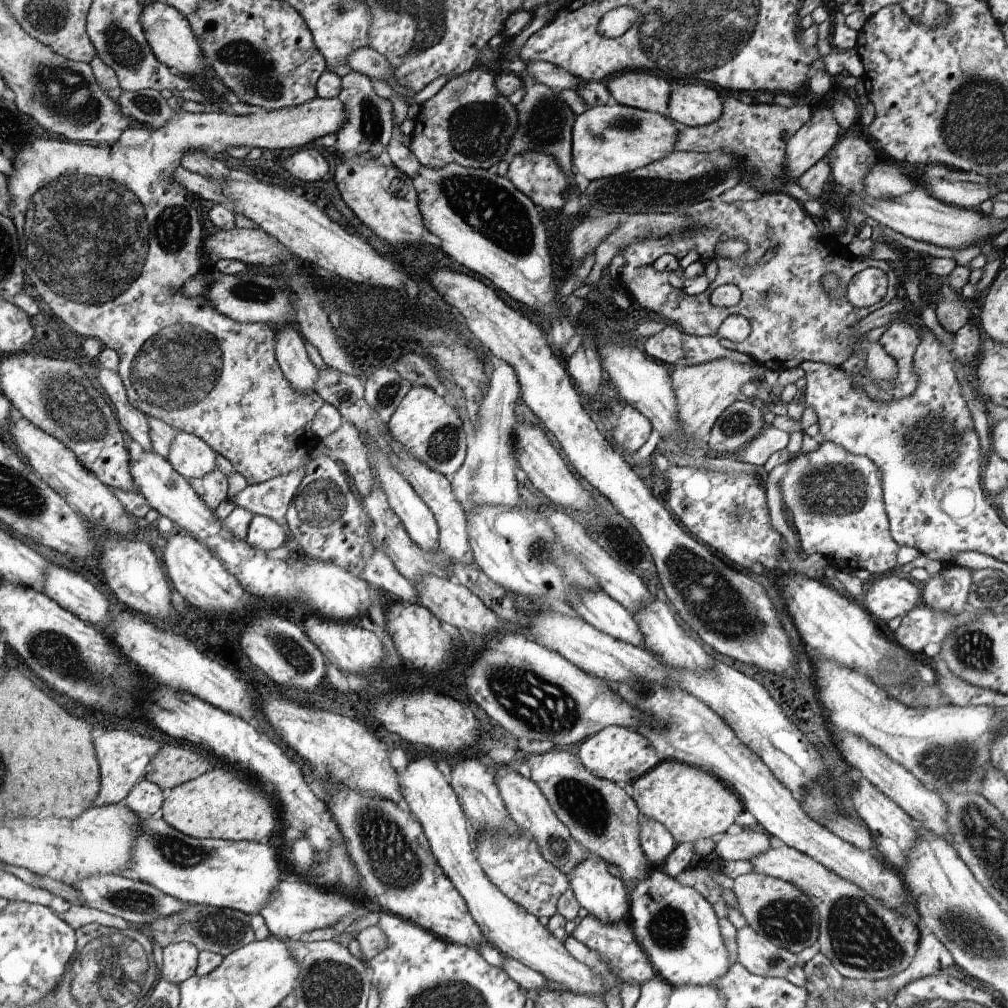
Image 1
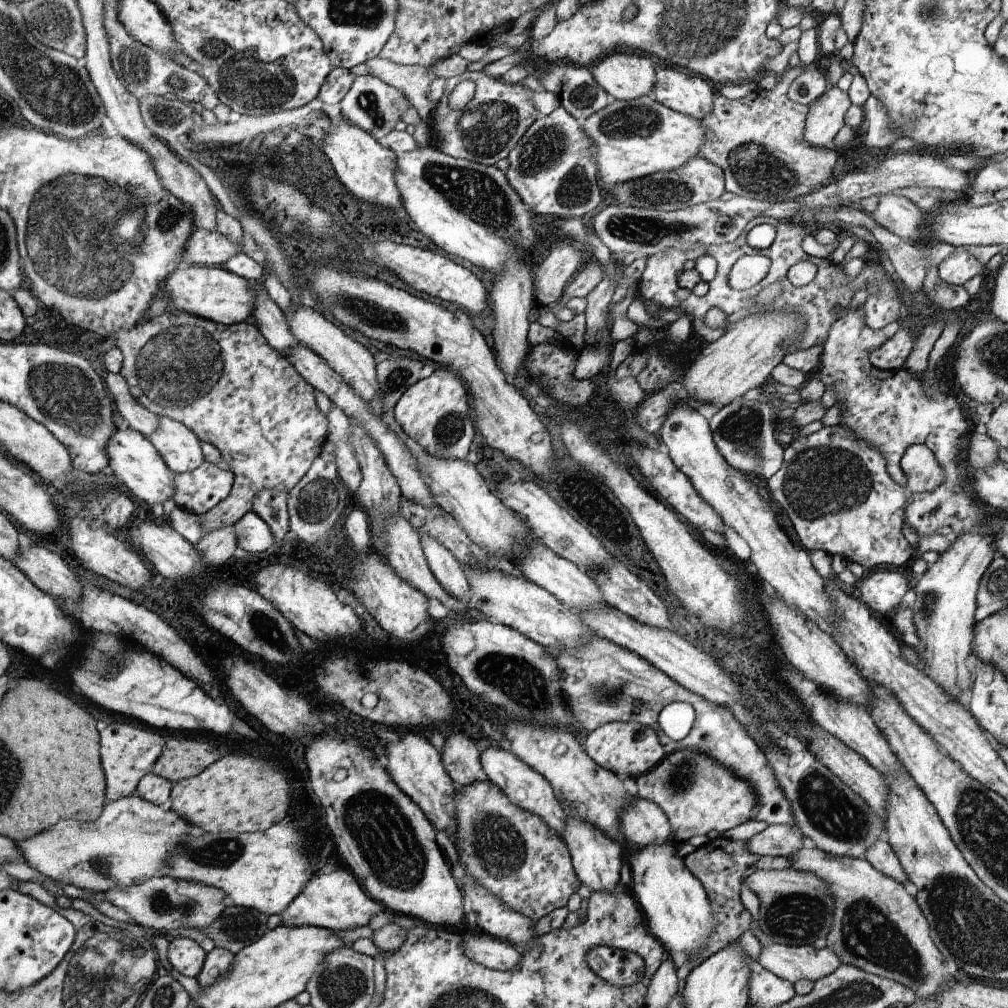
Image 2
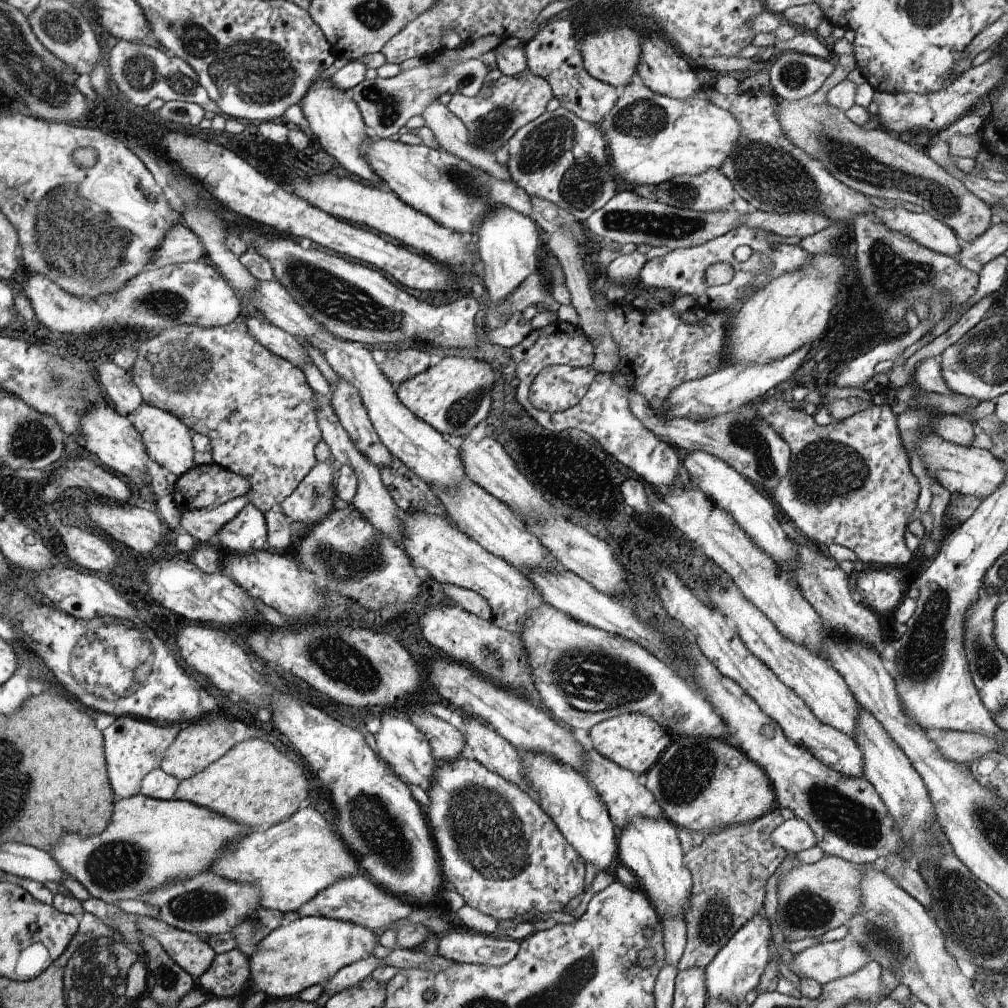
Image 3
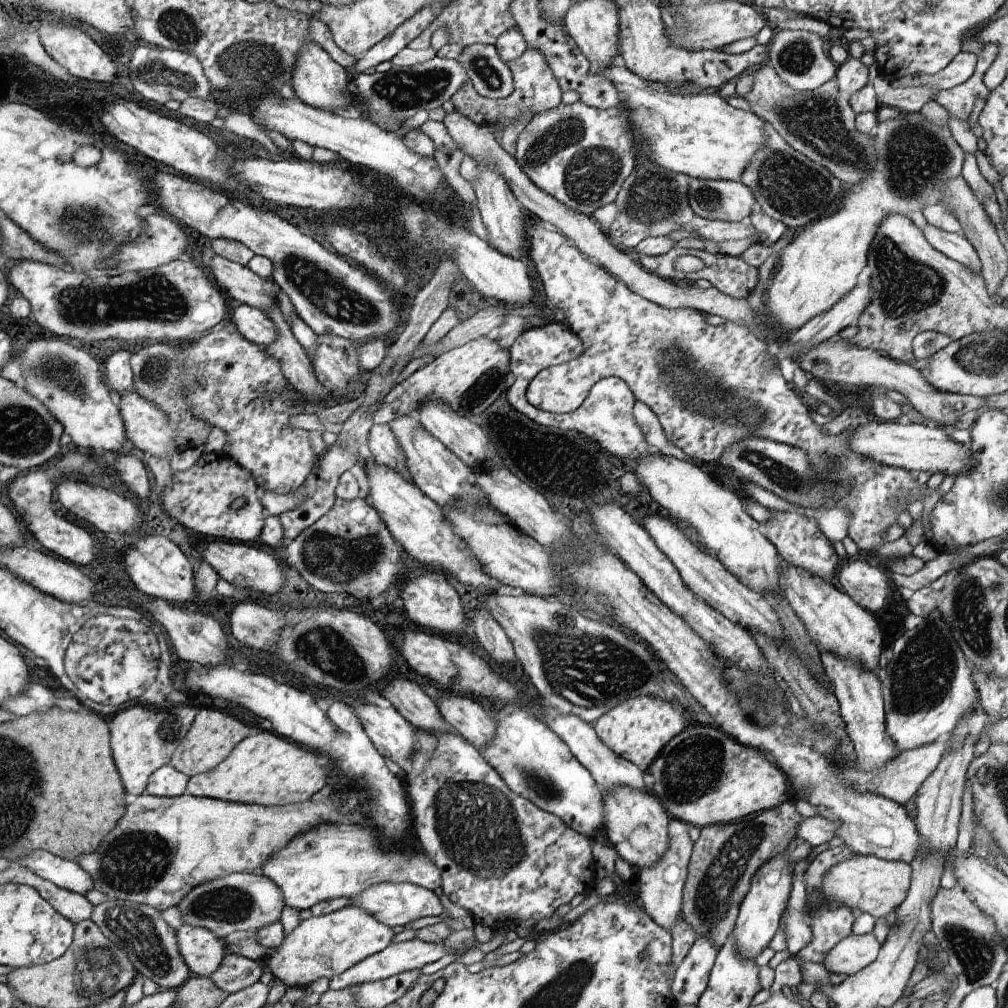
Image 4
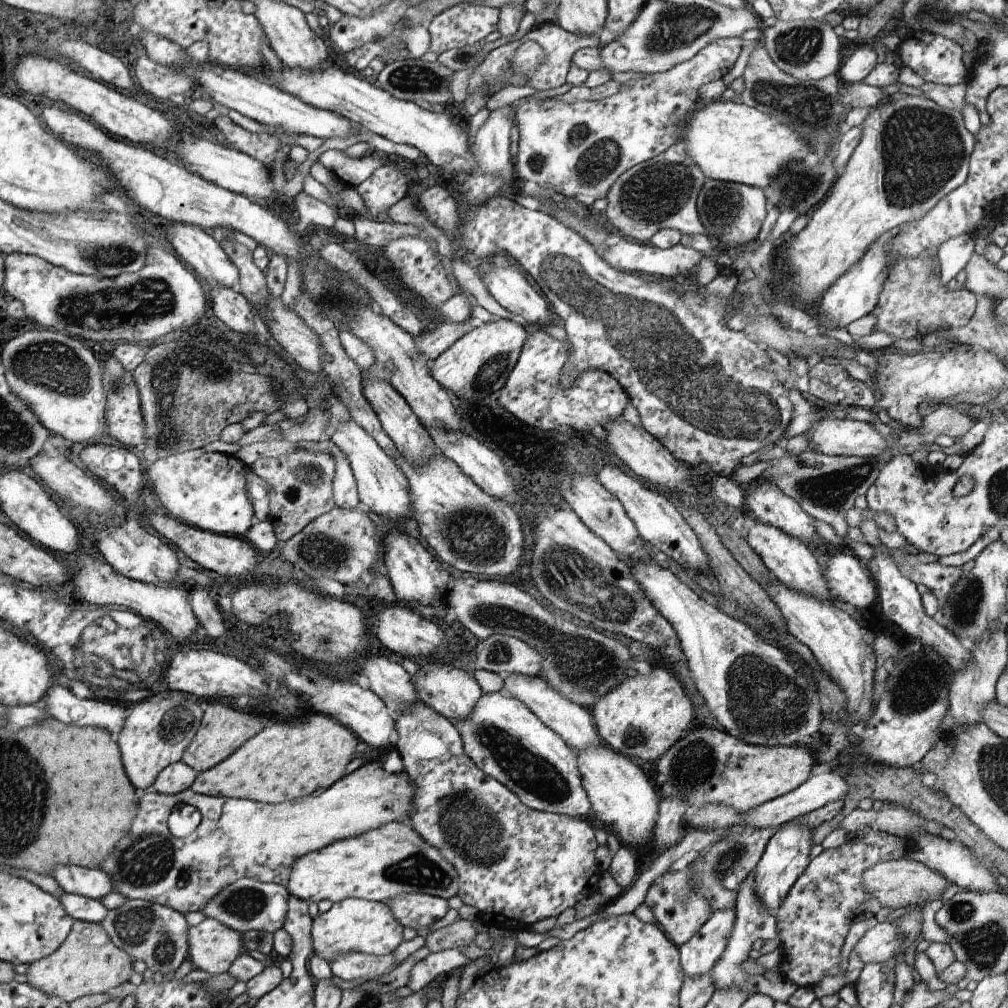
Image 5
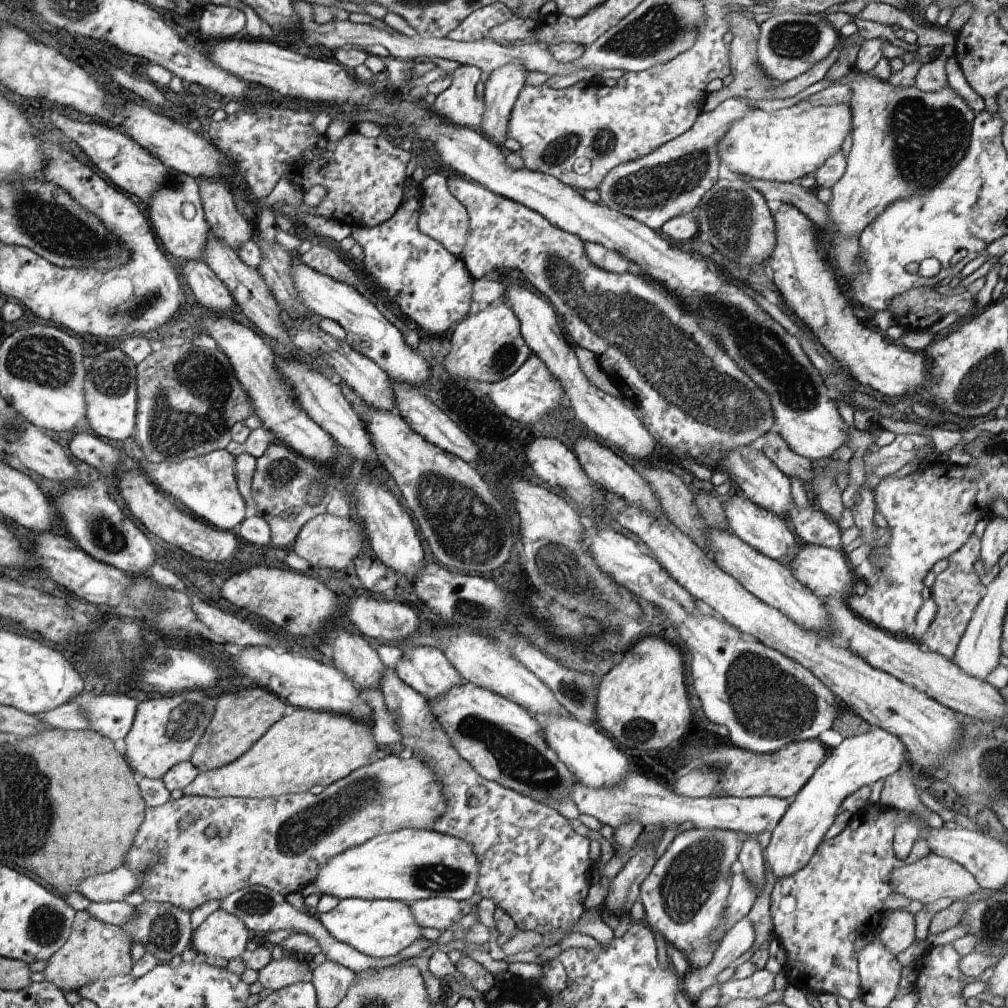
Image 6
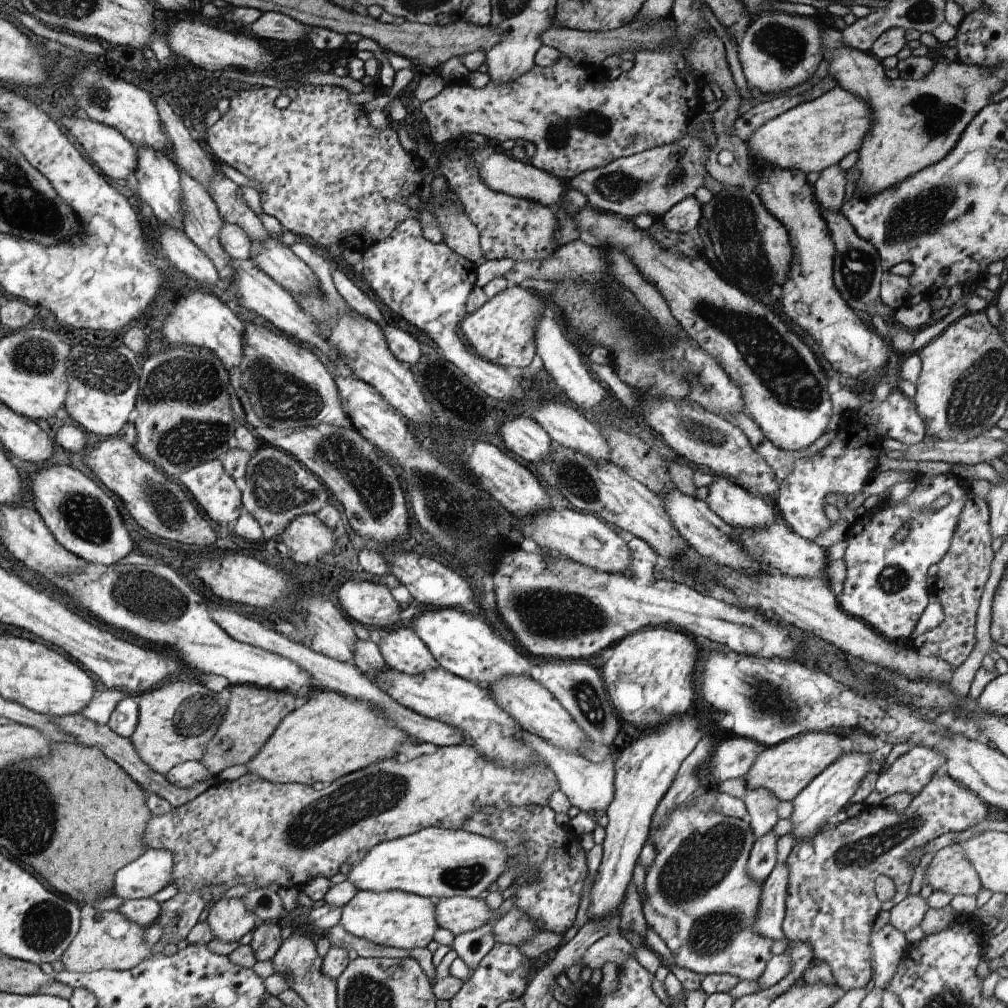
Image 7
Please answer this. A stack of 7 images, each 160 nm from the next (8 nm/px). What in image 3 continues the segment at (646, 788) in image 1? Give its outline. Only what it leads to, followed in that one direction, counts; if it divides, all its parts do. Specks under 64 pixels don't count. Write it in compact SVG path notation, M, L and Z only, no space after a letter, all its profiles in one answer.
M675 736L646 772L646 788L675 826L711 832L721 826L754 821L776 806L771 780L736 744L707 736Z

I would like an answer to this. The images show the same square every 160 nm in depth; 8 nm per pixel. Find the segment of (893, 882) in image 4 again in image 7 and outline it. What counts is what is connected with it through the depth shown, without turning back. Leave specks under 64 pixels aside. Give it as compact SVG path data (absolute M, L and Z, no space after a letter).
M952 843L937 850L925 870L924 880L933 890L950 894L978 895L982 886L975 866L963 853L960 843Z

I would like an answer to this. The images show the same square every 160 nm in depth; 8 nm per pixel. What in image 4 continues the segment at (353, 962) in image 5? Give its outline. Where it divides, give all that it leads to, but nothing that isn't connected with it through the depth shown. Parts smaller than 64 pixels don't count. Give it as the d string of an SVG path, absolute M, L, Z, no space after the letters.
M418 938L403 943L393 943L388 945L383 951L370 955L364 961L357 962L352 968L346 969L344 973L335 974L330 980L334 980L336 984L344 982L346 987L352 987L358 983L371 983L393 977L404 971L424 968L426 964L436 962L445 954L448 954L448 952L445 950L444 944L427 943Z

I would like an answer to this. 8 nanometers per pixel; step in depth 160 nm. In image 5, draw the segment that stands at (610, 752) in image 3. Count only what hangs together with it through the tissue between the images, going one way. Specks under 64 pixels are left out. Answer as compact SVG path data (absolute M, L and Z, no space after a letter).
M644 665L634 677L626 677L609 693L601 696L592 710L602 742L628 757L646 760L659 758L688 731L692 722L692 706L680 682L668 665Z

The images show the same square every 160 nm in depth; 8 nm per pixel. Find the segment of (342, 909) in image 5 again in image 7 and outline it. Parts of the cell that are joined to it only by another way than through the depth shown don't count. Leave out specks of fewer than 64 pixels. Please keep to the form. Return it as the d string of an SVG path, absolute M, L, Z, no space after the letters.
M399 890L384 892L358 891L347 902L340 923L354 936L365 938L387 947L413 949L427 947L440 929L437 921L436 898L424 898Z

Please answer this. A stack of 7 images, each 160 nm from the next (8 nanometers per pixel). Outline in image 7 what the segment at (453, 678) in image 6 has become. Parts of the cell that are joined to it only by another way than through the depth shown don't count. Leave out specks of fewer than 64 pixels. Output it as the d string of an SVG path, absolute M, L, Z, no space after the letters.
M392 627L382 632L378 646L388 668L398 672L419 675L440 667L429 647L410 627Z

